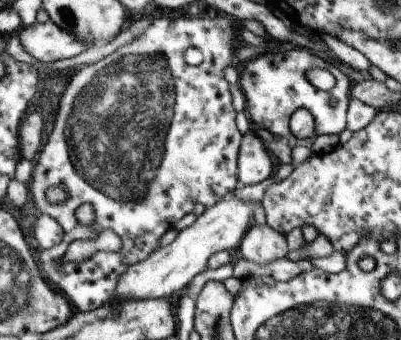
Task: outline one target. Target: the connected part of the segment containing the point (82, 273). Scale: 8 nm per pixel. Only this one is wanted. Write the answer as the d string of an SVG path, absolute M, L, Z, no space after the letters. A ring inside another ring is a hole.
M216 16L216 18L203 17L176 17L176 19L168 19L161 17L155 19L150 23L148 29L145 29L136 37L131 43L127 43L123 47L118 48L114 53L111 53L107 57L104 57L101 61L94 63L93 65L86 65L82 70L78 71L70 80L68 80L67 88L62 94L59 101L59 108L54 123L54 128L48 136L48 141L44 145L44 149L40 152L38 163L35 166L35 171L32 179L31 195L35 201L36 207L42 214L50 215L54 217L62 228L65 230L65 241L62 241L61 245L56 245L52 249L43 249L40 252L40 265L42 270L46 273L46 279L52 281L60 291L62 295L70 301L70 305L77 312L90 312L92 310L102 307L114 300L114 293L116 293L116 285L120 281L120 277L128 271L132 265L139 263L140 259L146 259L159 249L160 239L166 231L173 229L175 225L194 211L194 205L200 203L203 206L211 207L217 205L223 198L230 197L234 194L234 191L240 186L238 182L238 153L240 153L240 145L242 145L242 133L236 125L236 109L234 109L234 99L232 99L232 93L230 93L230 83L224 79L224 69L232 65L232 57L234 57L234 49L232 44L234 43L235 32L240 32L242 23L236 21L236 19L227 19L226 17ZM197 48L203 54L203 62L198 65L190 65L186 63L186 57L184 53L188 49ZM50 187L60 187L68 193L68 199L64 203L50 203L46 197L46 193ZM84 203L92 203L94 211L96 211L96 223L92 227L86 227L80 223L78 219L78 209L84 205ZM105 231L114 231L123 241L123 247L120 251L98 251L94 253L92 257L86 259L74 259L70 262L62 261L62 257L66 254L68 248L74 241L88 240L94 241L98 239Z

